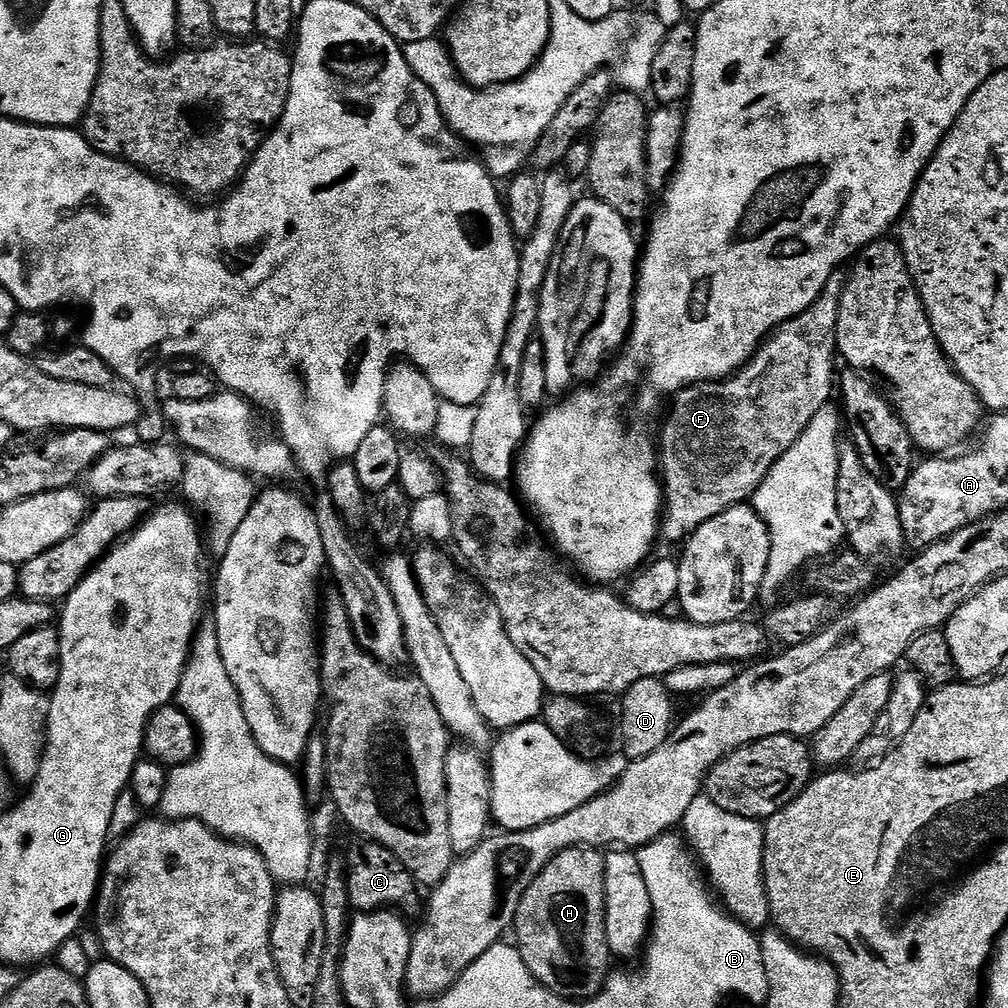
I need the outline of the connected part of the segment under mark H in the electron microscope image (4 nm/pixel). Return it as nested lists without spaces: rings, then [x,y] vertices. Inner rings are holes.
[[[568,848],[560,852],[534,878],[534,882],[526,890],[522,902],[516,911],[514,946],[522,954],[522,962],[526,962],[526,970],[534,974],[534,978],[548,988],[556,996],[566,1000],[589,1000],[597,996],[608,981],[614,957],[610,946],[606,942],[606,926],[604,925],[604,911],[606,898],[604,897],[604,858],[605,853],[595,848]]]

